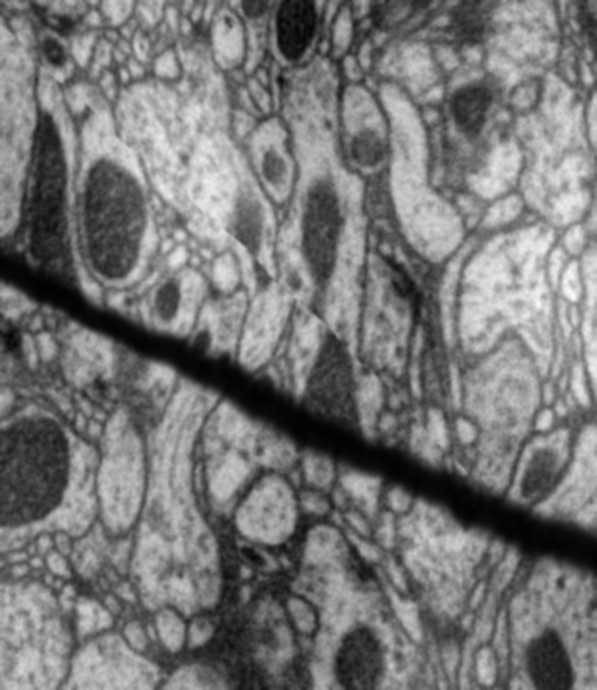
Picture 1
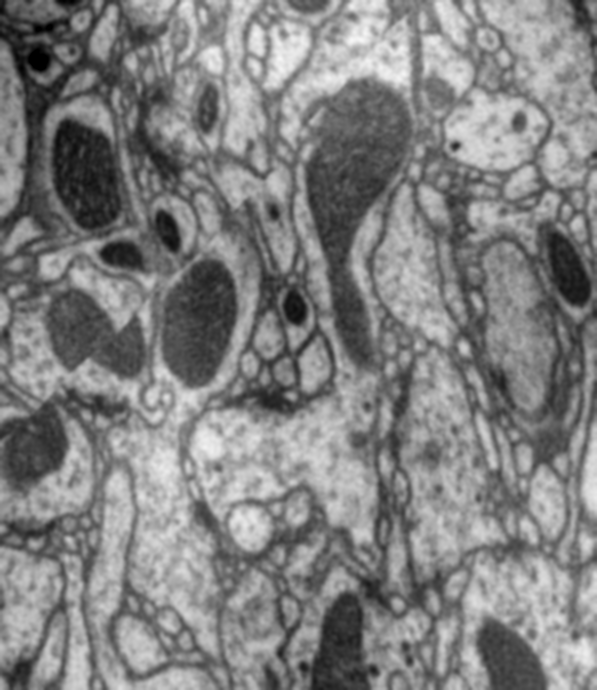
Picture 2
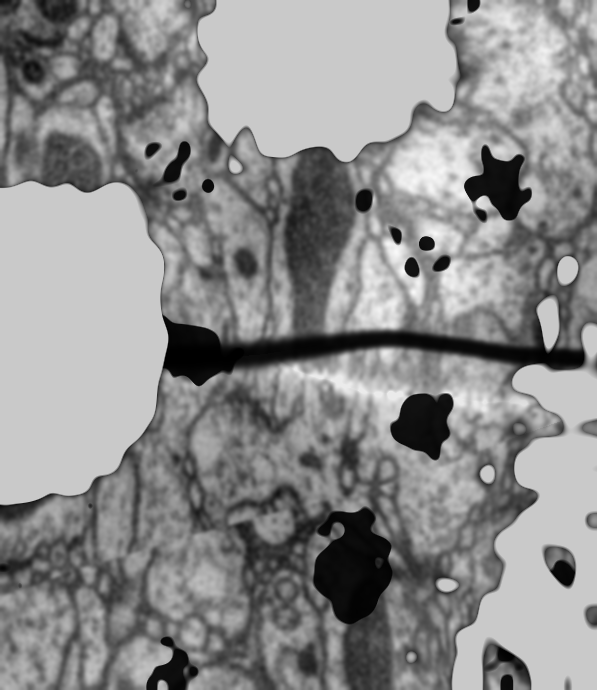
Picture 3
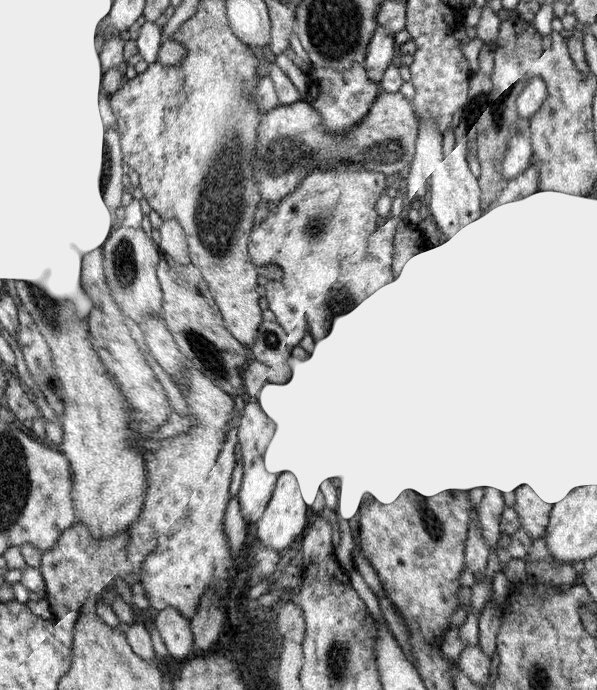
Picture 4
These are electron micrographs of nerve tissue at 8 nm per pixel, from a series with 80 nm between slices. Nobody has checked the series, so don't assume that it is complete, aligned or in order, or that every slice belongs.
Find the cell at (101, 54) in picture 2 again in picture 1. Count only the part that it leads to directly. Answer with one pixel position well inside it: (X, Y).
(120, 5)

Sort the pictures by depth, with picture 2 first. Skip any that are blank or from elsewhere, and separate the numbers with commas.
2, 3, 1, 4

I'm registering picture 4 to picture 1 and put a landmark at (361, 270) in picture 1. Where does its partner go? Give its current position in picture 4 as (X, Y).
(392, 228)

